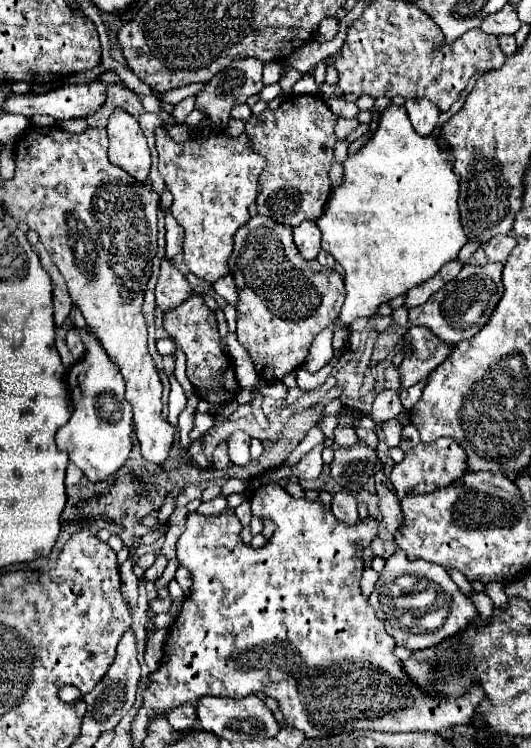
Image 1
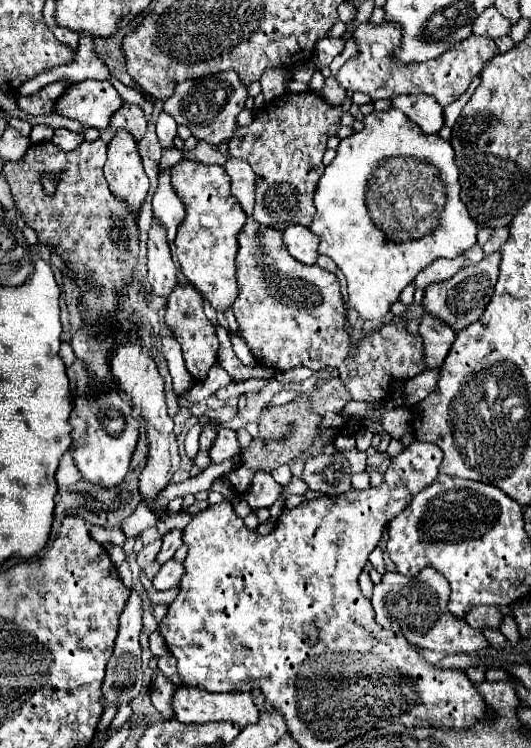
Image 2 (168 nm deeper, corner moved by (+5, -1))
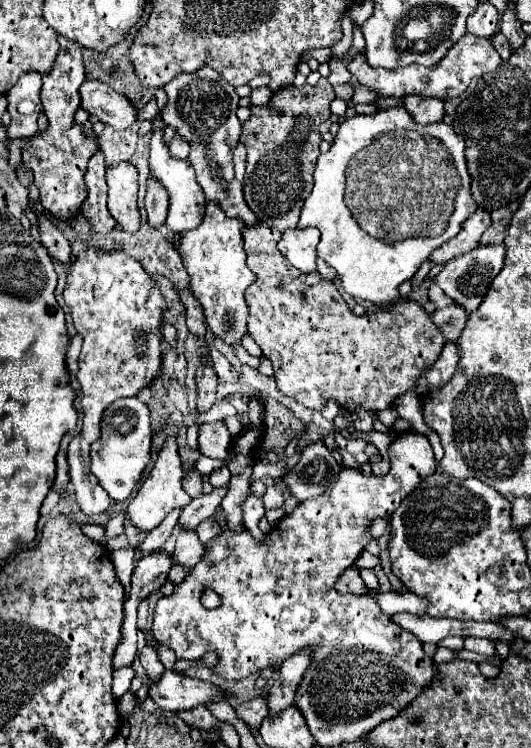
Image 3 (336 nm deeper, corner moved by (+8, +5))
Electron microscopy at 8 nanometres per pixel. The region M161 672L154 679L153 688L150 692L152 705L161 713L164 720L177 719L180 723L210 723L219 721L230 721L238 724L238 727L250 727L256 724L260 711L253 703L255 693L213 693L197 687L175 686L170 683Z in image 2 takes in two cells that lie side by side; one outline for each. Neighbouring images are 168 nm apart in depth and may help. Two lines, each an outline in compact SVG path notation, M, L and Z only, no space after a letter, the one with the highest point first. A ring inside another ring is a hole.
M161 672L154 679L153 688L150 692L152 705L161 713L164 720L174 718L172 699L175 695L176 686L170 683Z
M177 686L175 695L172 699L174 718L180 723L210 723L219 721L230 721L238 724L238 727L250 727L256 724L259 719L260 711L253 703L255 693L213 693L197 687Z

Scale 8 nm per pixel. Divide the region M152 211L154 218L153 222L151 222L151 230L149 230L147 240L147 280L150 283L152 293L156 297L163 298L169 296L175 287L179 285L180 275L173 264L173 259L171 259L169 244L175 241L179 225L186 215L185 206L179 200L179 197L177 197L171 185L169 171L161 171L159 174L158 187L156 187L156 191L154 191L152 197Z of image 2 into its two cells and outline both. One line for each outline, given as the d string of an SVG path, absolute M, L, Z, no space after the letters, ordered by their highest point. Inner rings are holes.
M169 171L159 174L158 187L152 197L152 211L154 218L165 228L168 242L173 243L186 212L173 190Z
M153 218L147 240L147 280L152 293L159 298L169 296L179 285L180 275L173 264L173 259L171 259L169 244L165 228L157 219Z

